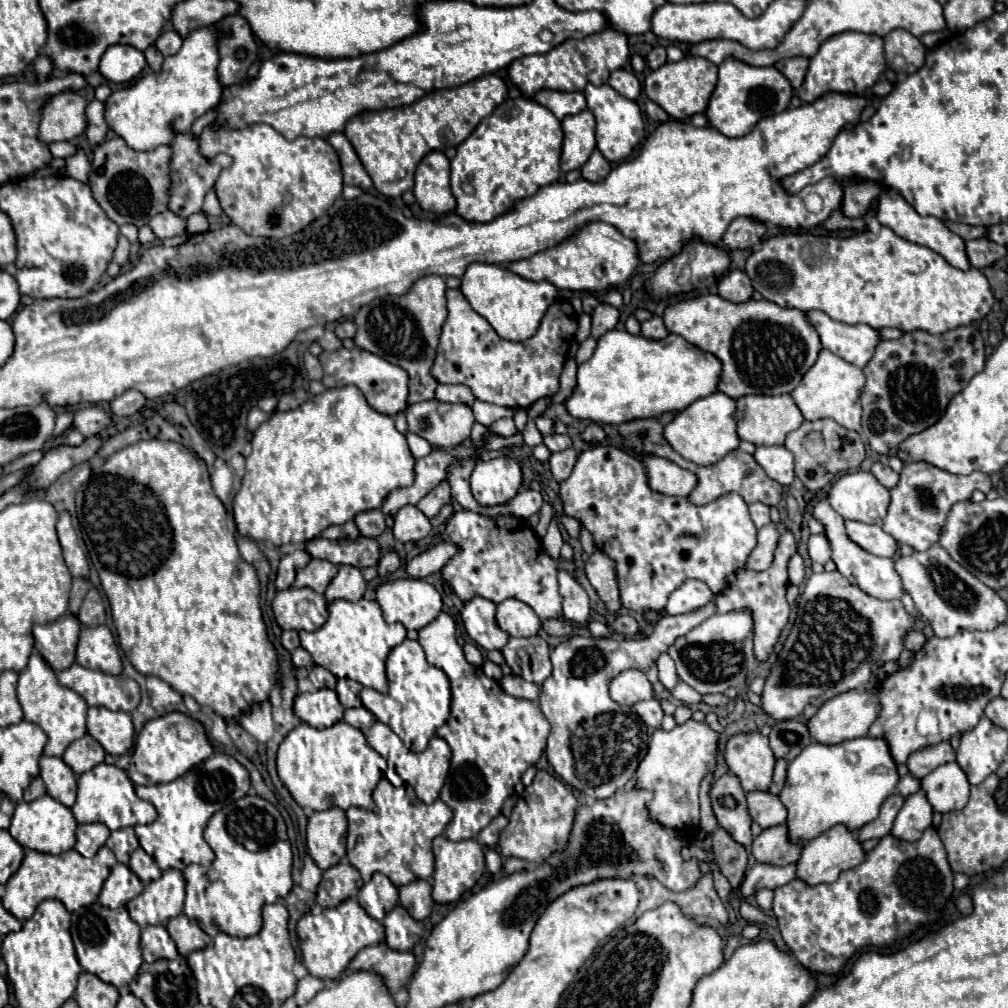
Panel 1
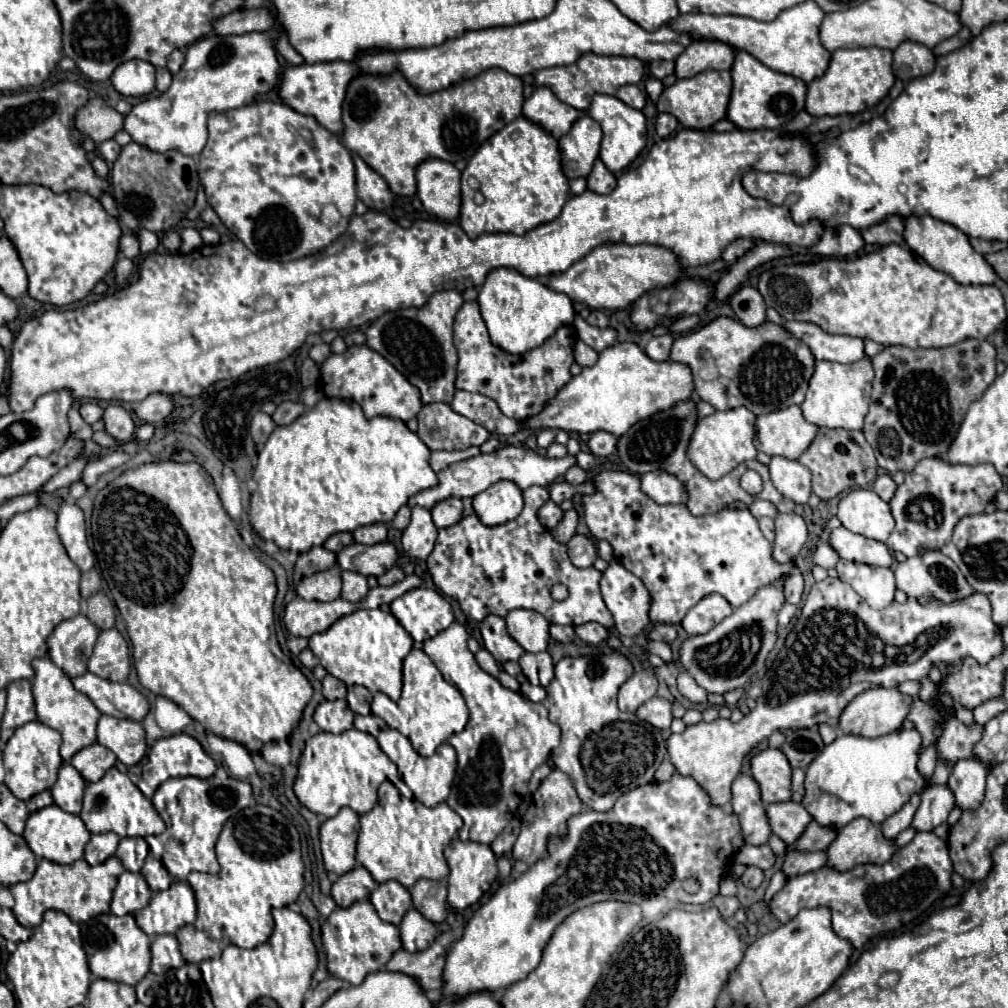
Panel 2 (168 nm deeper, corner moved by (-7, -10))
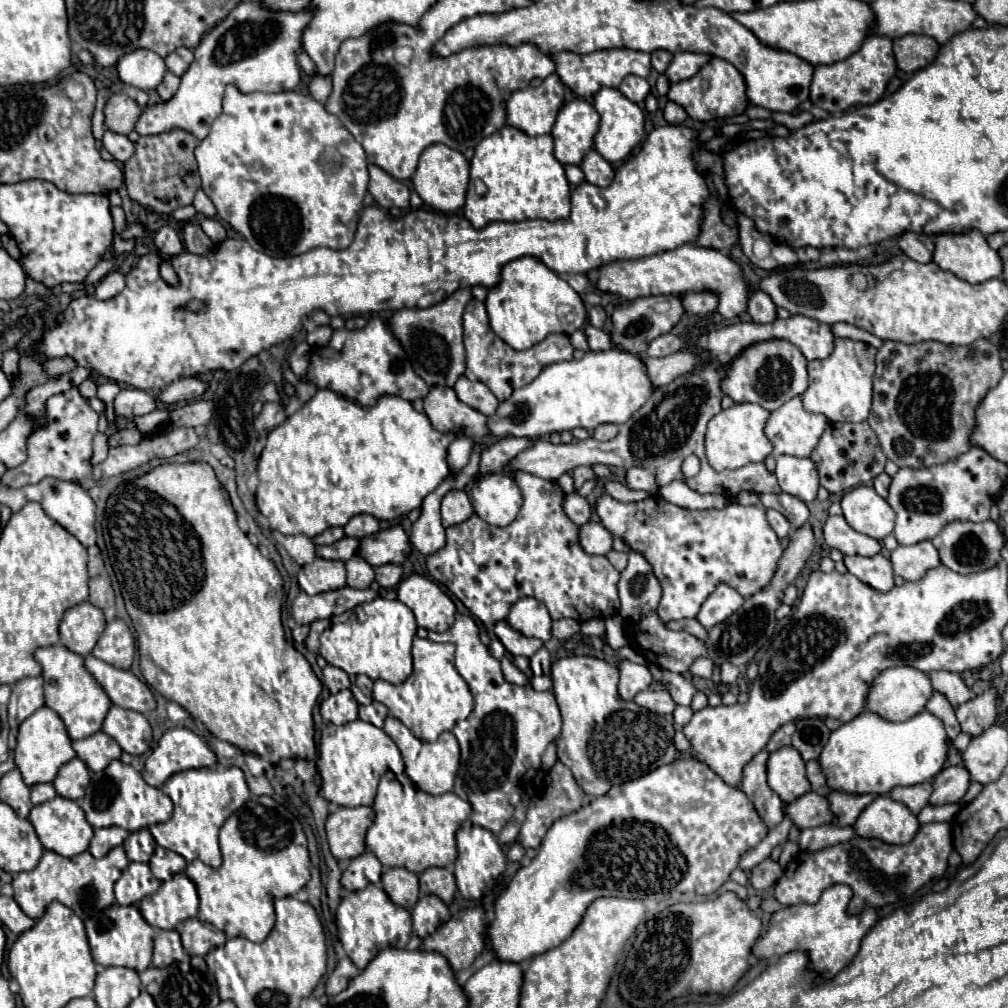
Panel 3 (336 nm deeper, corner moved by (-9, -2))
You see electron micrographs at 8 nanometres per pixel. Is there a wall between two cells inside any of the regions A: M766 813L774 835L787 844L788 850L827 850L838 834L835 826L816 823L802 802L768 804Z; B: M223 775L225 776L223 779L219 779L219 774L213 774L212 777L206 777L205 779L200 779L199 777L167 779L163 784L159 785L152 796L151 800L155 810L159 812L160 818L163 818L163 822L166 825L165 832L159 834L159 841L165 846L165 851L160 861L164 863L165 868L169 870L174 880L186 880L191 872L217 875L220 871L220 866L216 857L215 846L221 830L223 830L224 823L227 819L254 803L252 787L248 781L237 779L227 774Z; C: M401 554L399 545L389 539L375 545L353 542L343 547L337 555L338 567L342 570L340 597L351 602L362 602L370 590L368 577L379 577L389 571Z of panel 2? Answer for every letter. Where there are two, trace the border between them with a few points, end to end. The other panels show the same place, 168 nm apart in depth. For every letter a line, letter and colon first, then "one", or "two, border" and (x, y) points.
A: two, border (813, 821), (804, 829), (800, 837), (788, 846)
B: one
C: two, border (342, 570), (355, 570), (367, 577)

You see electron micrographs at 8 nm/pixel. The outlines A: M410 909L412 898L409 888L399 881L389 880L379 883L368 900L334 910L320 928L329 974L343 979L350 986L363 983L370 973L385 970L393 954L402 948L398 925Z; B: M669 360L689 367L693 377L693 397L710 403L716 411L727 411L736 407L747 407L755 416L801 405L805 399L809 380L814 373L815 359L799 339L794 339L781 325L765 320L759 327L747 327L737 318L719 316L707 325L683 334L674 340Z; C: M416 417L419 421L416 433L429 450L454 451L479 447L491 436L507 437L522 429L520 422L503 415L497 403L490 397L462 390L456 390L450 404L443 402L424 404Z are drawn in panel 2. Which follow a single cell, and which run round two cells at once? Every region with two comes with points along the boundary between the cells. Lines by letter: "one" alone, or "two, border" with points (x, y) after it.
A: two, border (368, 899), (381, 918), (397, 926)
B: one
C: two, border (450, 404), (456, 412), (481, 424), (492, 435)

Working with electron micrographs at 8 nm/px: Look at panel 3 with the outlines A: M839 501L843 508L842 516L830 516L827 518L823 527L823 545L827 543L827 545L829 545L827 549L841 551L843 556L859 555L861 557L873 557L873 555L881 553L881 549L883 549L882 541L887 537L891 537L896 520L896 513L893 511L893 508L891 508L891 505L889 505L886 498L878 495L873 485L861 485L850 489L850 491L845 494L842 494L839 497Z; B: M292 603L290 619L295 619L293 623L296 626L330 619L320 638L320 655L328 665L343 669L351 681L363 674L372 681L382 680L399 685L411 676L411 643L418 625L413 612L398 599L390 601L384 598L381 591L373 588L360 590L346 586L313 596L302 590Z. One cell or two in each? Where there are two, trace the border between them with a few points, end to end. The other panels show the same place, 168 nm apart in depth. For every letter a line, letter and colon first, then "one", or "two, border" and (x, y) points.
A: two, border (841, 516), (859, 532), (876, 538), (881, 542)
B: two, border (381, 594), (370, 601), (357, 604), (339, 614), (333, 614), (329, 618)

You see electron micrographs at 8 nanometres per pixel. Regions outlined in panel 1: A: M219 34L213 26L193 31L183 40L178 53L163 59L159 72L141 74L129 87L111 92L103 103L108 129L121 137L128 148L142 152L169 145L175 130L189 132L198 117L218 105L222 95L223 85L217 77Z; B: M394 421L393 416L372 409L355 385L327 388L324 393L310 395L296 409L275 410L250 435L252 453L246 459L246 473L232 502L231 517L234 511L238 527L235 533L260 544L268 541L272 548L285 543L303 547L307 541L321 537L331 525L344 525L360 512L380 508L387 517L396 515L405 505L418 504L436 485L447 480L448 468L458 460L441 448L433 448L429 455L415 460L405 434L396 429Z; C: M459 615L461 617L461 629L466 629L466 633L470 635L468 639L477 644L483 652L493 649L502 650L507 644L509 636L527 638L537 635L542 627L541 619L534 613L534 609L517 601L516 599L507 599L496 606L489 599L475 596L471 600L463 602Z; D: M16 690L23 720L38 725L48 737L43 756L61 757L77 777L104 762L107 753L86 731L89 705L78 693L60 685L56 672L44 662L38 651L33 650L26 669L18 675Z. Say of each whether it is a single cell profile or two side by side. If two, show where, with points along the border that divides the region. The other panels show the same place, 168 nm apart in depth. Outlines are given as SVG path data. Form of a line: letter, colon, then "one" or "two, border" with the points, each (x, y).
A: one
B: two, border (415, 460), (412, 483), (406, 487), (394, 488), (383, 499), (380, 507)
C: two, border (497, 606), (494, 616), (495, 622), (509, 635)
D: two, border (86, 734), (76, 738), (63, 751), (61, 757)

